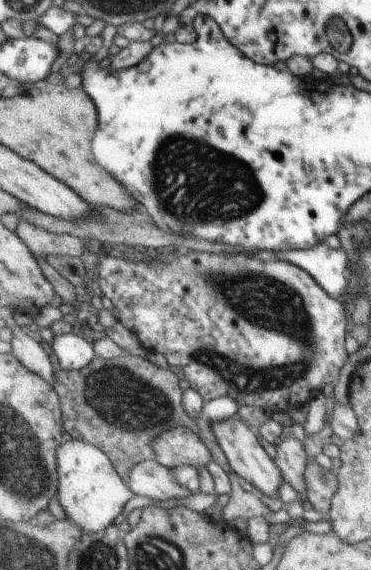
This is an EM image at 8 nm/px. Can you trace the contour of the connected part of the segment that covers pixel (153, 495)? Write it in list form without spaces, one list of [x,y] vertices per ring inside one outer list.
[[[141,459],[127,473],[129,490],[133,495],[148,497],[154,502],[179,502],[182,497],[191,495],[191,491],[179,484],[169,467],[158,463],[155,459]]]

